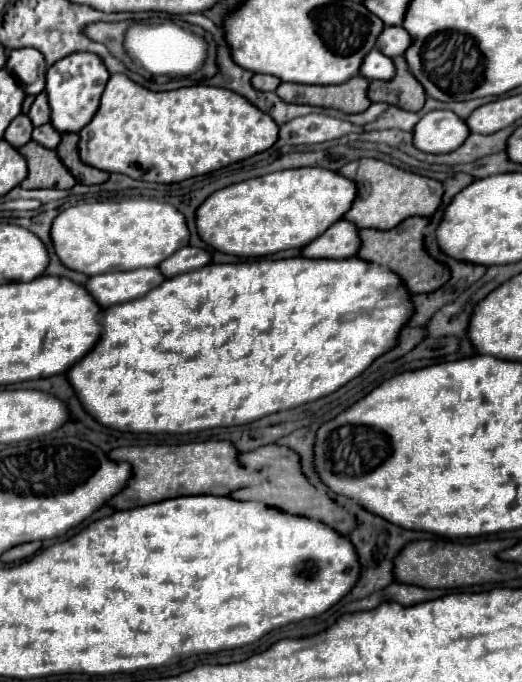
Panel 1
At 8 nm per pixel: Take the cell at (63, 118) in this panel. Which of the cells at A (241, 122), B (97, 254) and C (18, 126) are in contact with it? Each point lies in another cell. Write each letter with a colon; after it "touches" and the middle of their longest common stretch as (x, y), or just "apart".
A: touches (99, 105)
B: apart
C: apart

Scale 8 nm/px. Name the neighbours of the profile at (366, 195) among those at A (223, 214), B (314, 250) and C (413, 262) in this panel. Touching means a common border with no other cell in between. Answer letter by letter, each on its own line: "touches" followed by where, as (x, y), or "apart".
A: touches (356, 190)
B: touches (352, 222)
C: touches (396, 225)

